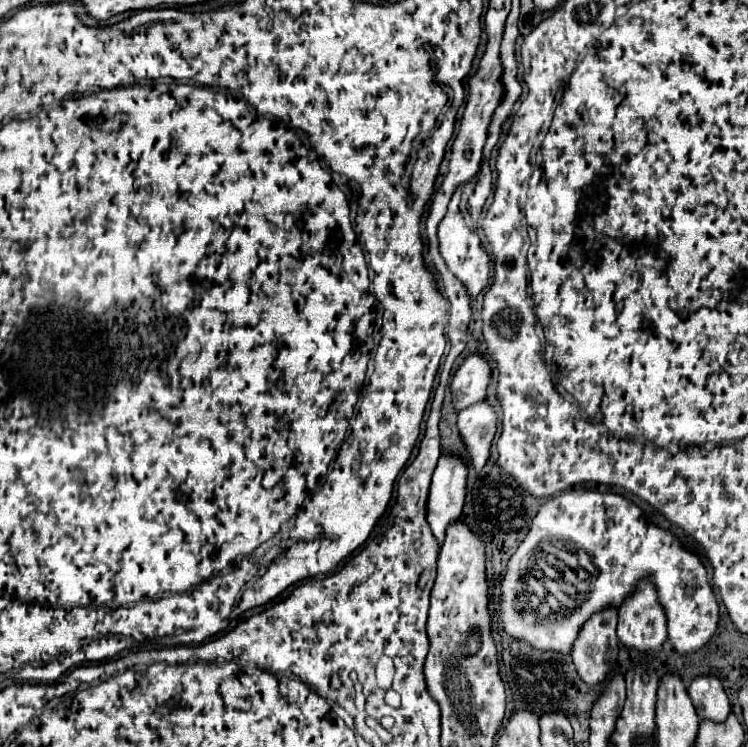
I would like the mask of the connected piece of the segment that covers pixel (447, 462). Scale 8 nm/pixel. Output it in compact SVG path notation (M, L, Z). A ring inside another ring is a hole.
M442 452L432 476L428 498L428 524L438 542L444 540L446 528L462 516L466 482L468 464L454 452Z

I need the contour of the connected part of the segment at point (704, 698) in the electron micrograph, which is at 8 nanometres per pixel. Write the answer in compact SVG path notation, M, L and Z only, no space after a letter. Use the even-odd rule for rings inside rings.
M696 676L688 686L688 692L700 718L722 722L732 710L728 694L716 676Z

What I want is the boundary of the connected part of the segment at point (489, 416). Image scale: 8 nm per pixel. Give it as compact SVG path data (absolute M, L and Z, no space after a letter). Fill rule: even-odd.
M482 400L458 412L458 430L468 448L468 460L476 472L482 470L490 456L490 446L496 434L498 416L494 408Z

